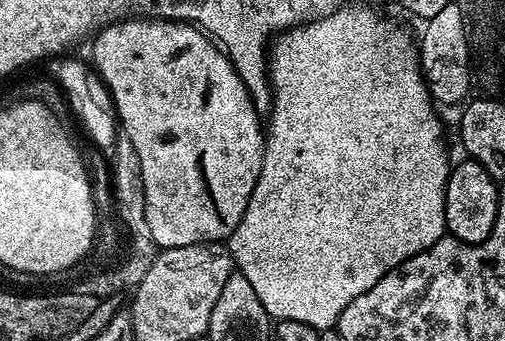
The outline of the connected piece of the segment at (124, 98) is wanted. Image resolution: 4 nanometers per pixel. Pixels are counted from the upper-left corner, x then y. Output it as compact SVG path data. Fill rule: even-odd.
M132 18L113 22L98 31L94 38L95 47L91 50L92 56L95 57L93 69L107 86L115 105L122 137L127 137L127 142L131 145L136 160L139 161L139 182L143 185L141 197L145 208L145 224L149 224L149 236L153 236L156 247L168 250L198 242L223 242L230 239L237 224L241 224L245 216L245 208L249 204L249 196L253 196L257 176L261 176L265 130L261 125L260 111L256 110L255 102L251 99L251 93L245 88L241 76L233 68L226 53L198 26L189 22L172 22L161 18Z

